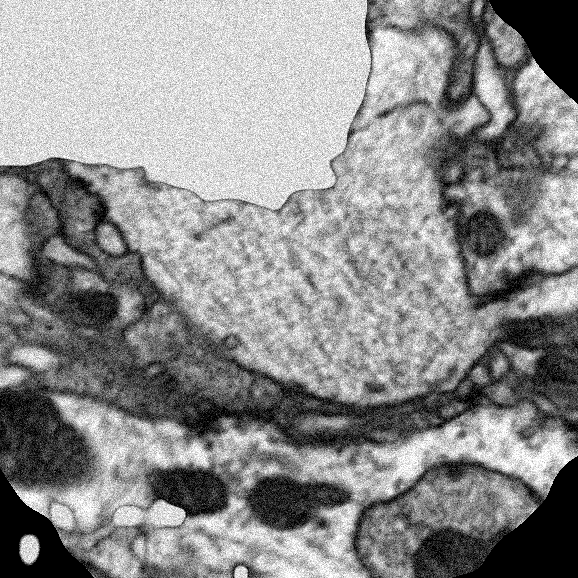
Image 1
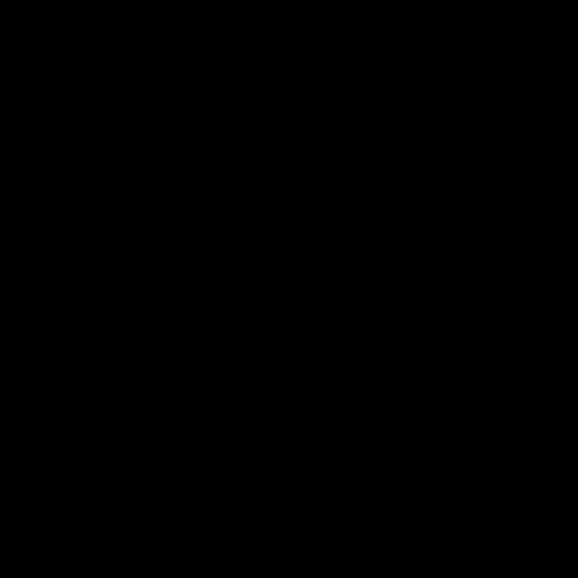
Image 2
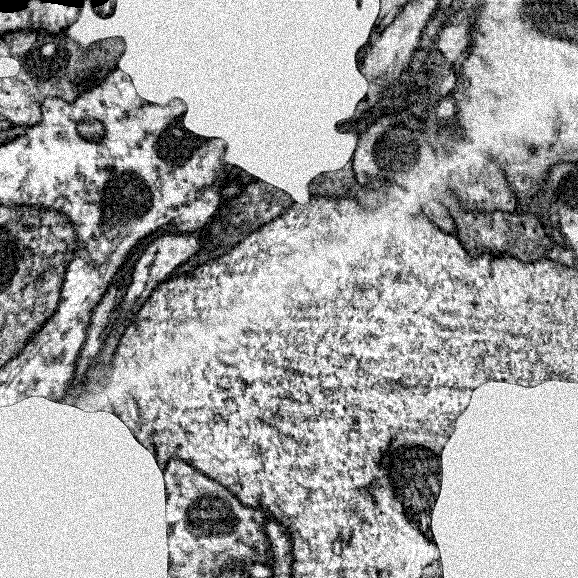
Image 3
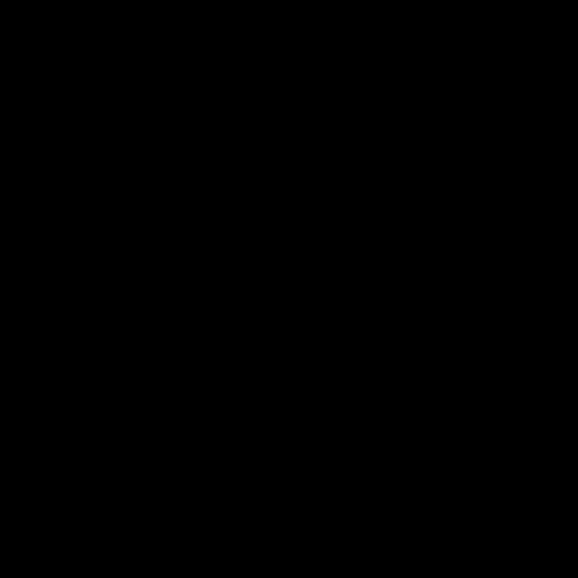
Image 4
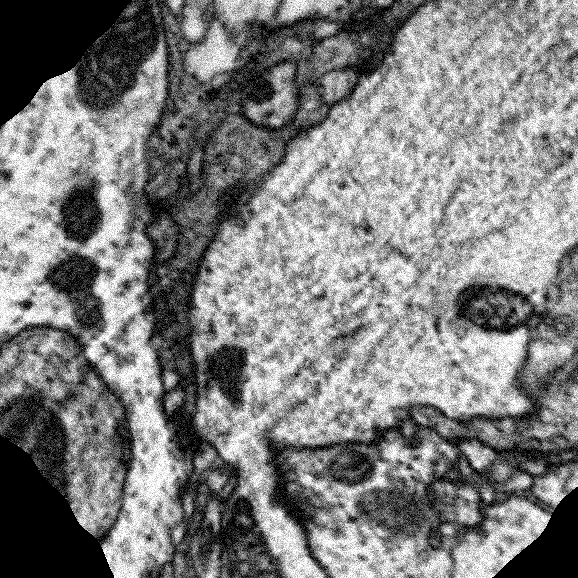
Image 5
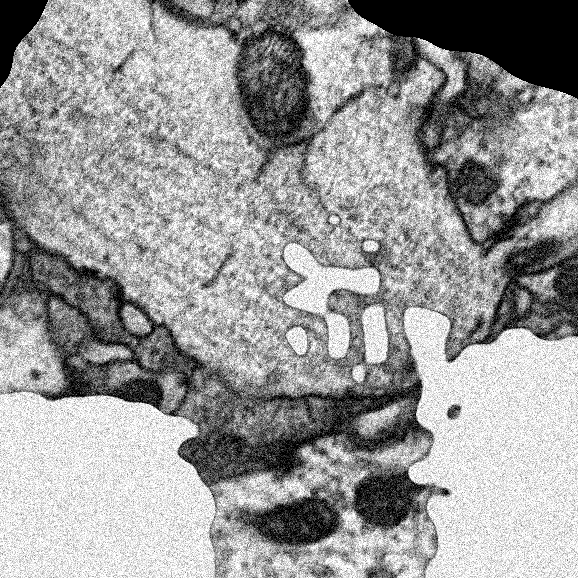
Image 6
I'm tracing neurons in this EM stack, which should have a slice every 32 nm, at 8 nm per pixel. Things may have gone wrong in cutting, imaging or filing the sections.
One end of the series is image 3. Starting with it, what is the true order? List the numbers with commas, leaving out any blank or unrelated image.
3, 6, 1, 5

